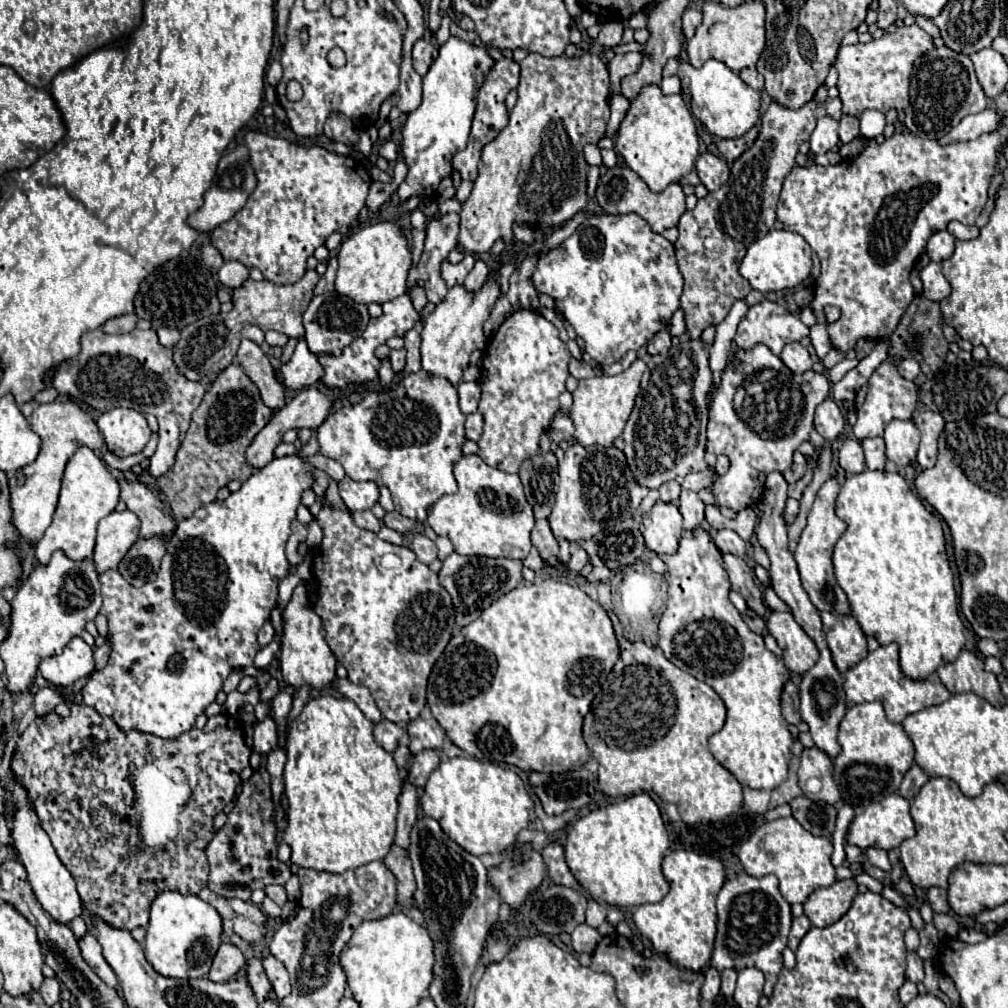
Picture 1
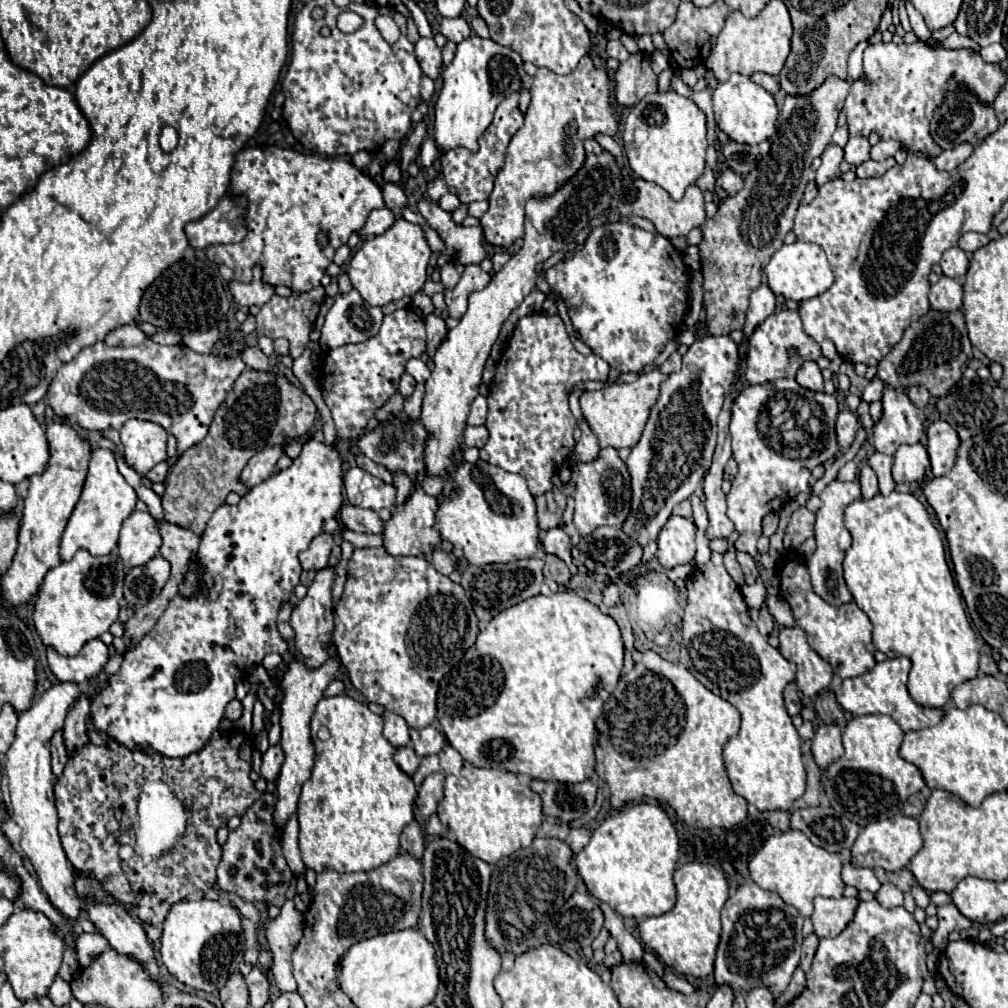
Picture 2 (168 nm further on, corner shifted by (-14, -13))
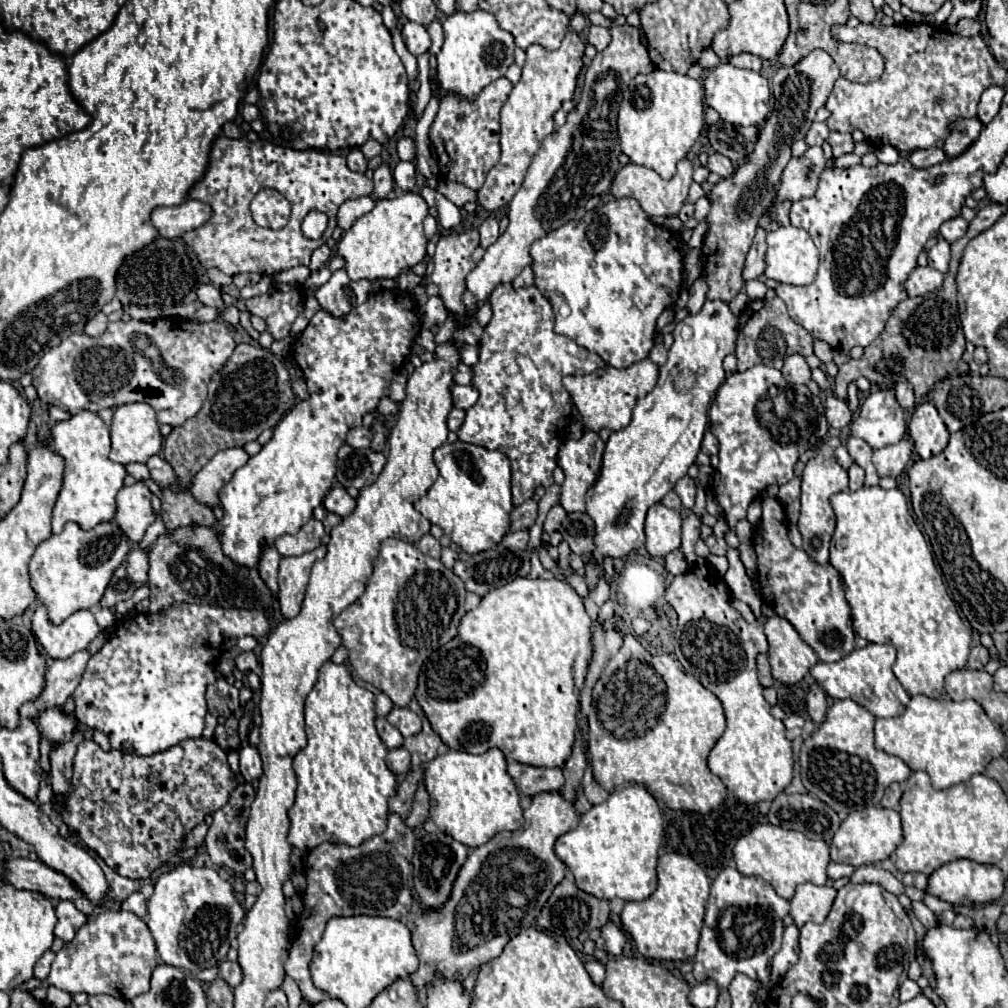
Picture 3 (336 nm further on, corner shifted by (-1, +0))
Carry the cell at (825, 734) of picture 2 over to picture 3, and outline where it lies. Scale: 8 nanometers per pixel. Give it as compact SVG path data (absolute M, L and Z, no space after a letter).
M818 682L810 684L808 694L806 694L806 710L810 714L810 718L818 724L822 722L822 718L826 718L826 710L828 710L828 702L826 702L826 694L822 690L822 686Z

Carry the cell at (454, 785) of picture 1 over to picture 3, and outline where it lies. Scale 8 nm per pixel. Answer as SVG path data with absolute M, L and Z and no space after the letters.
M490 748L478 756L448 750L428 764L424 784L430 794L430 818L444 834L452 836L464 846L482 846L494 834L518 830L524 822L518 788L508 776L504 754L498 748Z

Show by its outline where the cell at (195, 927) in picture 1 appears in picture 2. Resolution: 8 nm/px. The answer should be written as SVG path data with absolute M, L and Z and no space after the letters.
M179 901L171 907L165 919L159 953L163 965L177 981L195 991L213 993L227 981L227 977L243 959L245 937L241 929L241 917L233 907L223 907L219 901Z

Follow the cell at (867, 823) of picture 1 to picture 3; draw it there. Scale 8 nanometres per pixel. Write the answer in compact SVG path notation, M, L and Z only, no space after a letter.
M870 806L866 810L848 814L848 818L840 824L838 832L832 838L832 846L838 850L830 850L830 852L834 862L862 866L862 864L876 864L886 860L898 848L900 842L902 842L900 814L896 810L888 810L882 806Z

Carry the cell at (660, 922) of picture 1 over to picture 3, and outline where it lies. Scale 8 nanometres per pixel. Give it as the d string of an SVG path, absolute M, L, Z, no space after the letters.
M676 852L658 858L658 888L642 902L626 902L620 922L632 936L638 952L652 960L690 960L696 954L704 906L710 892L706 872L692 860Z

